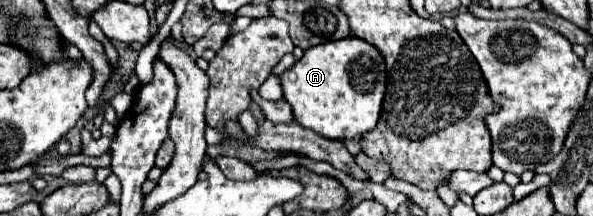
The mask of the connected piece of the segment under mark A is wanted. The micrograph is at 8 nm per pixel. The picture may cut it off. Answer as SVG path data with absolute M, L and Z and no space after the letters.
M345 37L339 41L327 41L307 49L305 55L297 61L297 65L281 73L279 79L283 99L291 105L293 117L301 127L311 129L329 139L353 139L355 135L363 135L369 129L375 129L383 105L387 71L381 53L373 45L369 45L359 37Z

